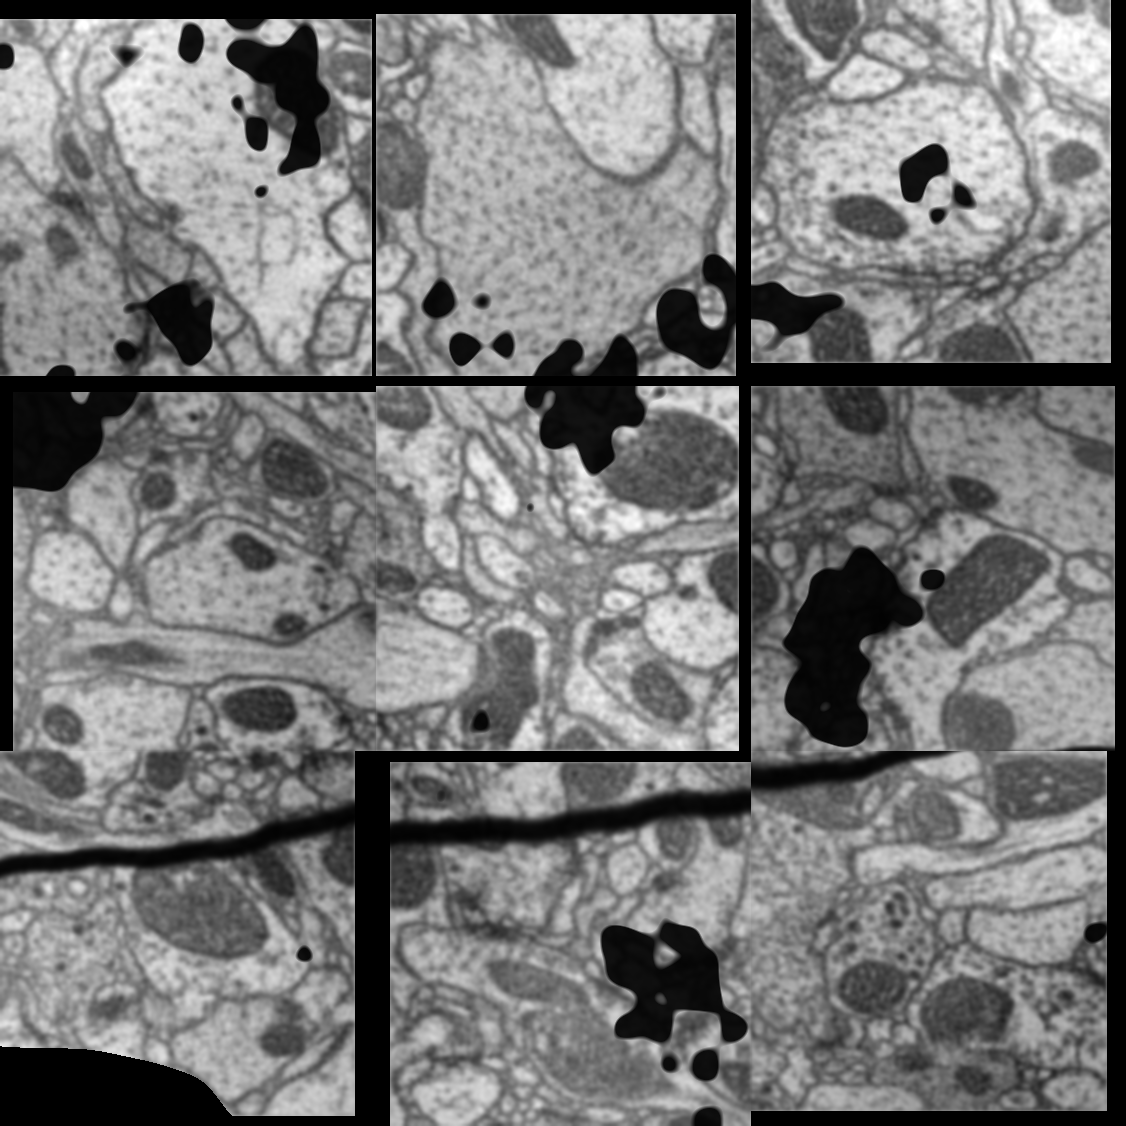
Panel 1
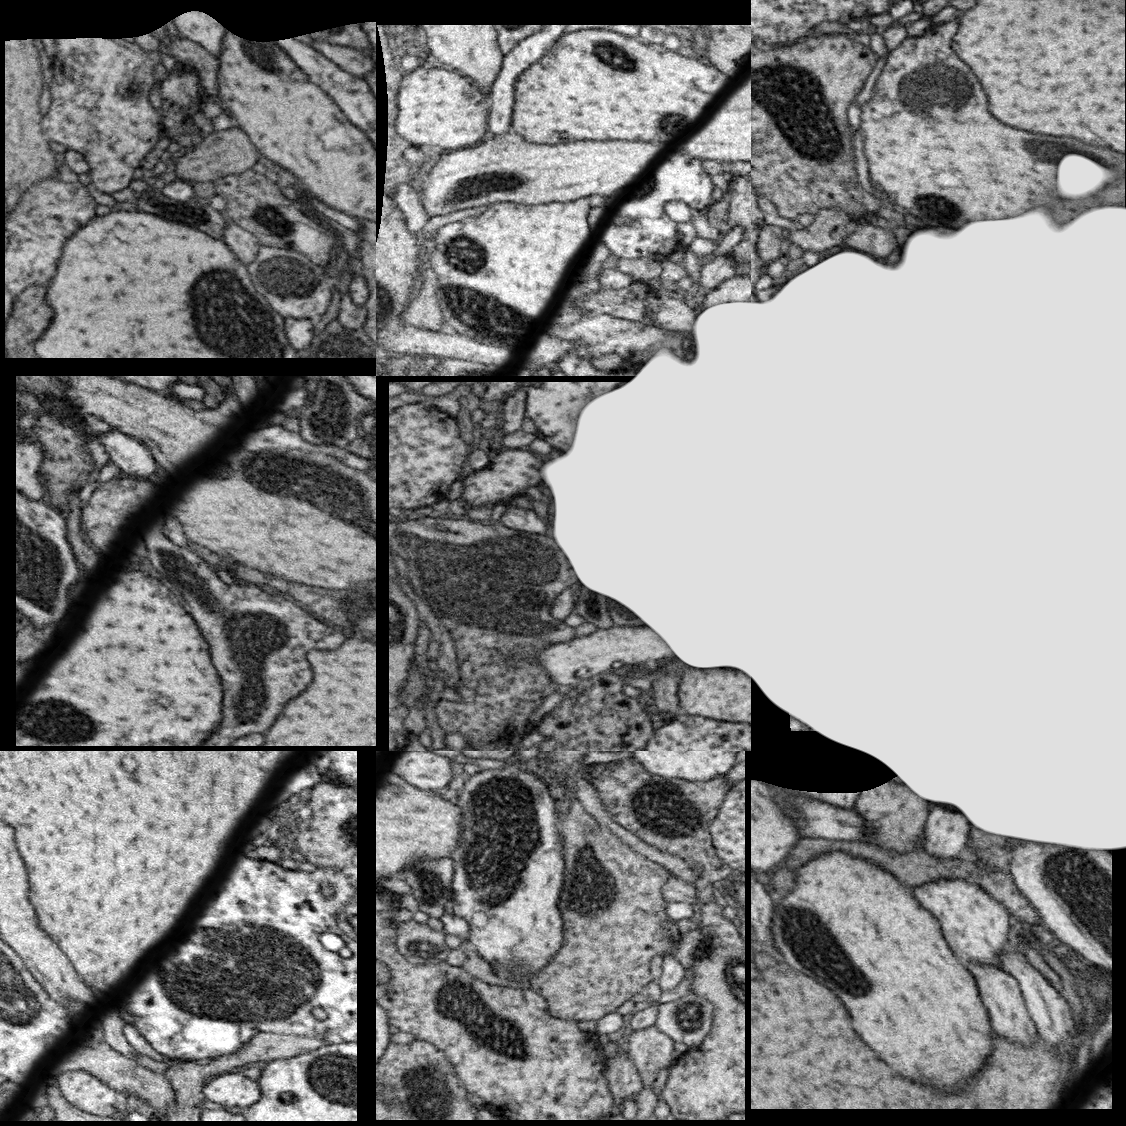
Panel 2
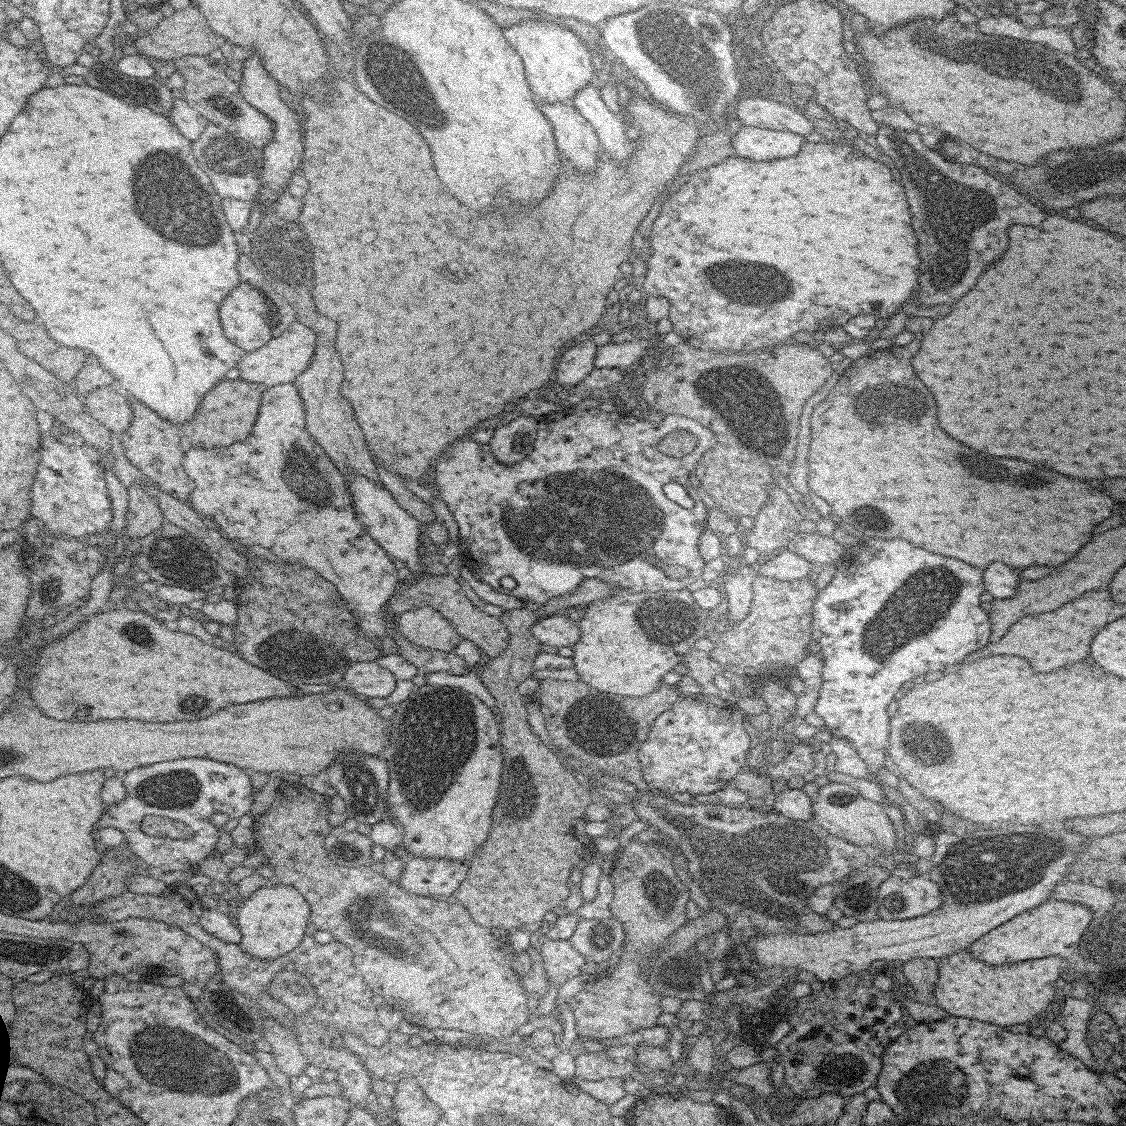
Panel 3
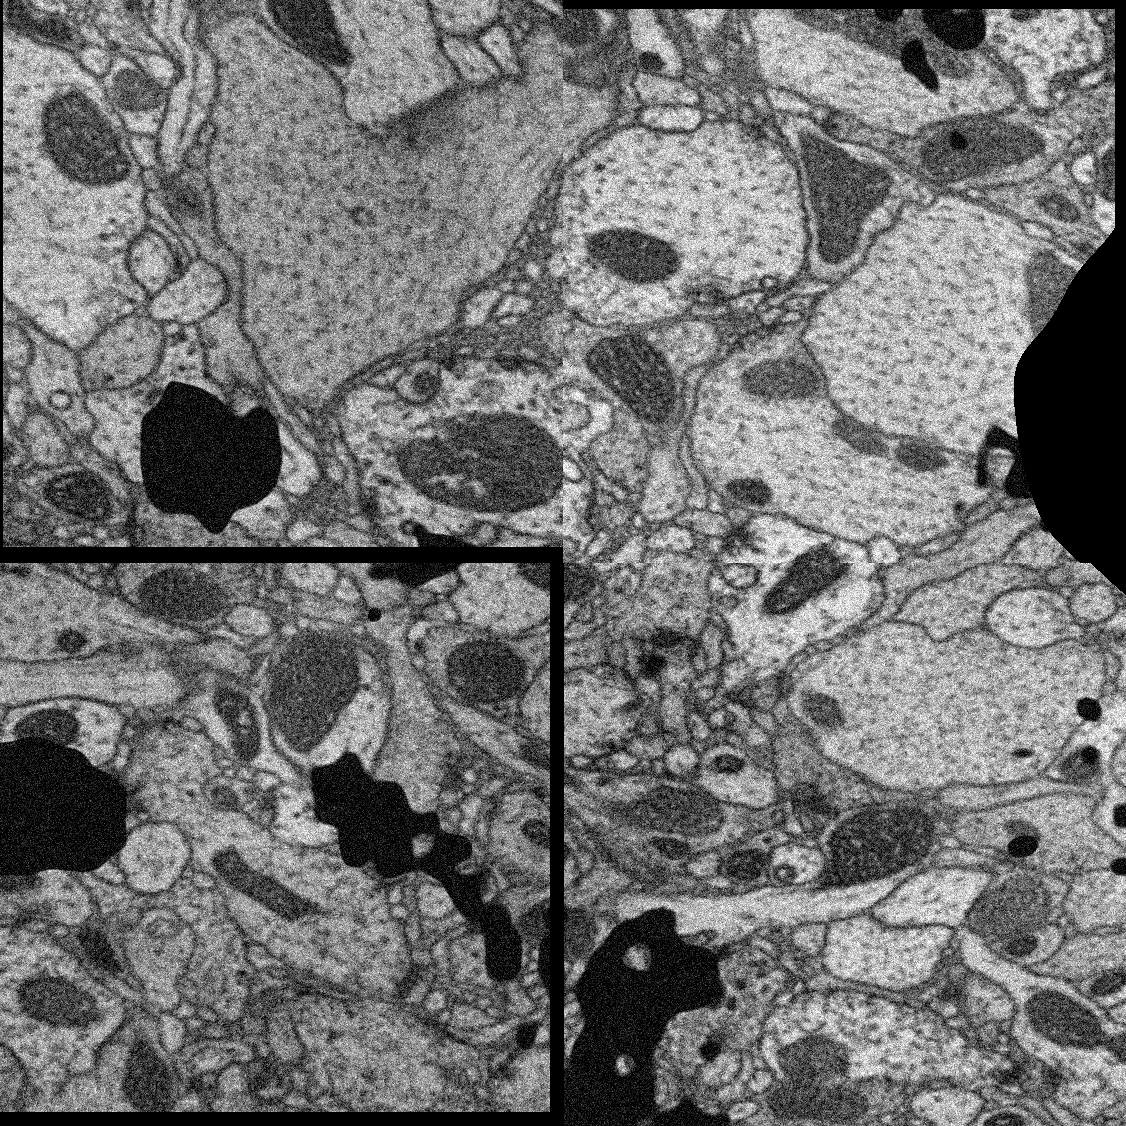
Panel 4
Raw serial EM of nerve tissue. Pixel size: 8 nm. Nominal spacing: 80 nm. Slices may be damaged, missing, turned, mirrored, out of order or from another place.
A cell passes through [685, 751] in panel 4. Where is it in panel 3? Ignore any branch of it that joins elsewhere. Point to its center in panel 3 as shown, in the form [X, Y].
[792, 803]

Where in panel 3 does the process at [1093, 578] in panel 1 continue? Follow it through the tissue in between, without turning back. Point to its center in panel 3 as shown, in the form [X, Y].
[999, 580]

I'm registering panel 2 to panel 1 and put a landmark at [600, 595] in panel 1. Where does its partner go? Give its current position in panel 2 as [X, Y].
[200, 1114]

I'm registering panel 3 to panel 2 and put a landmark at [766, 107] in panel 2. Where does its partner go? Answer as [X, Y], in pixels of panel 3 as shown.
[721, 410]

